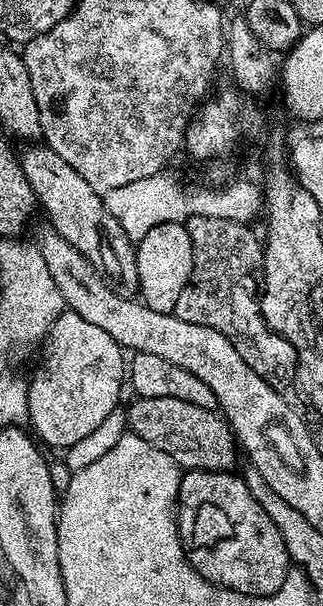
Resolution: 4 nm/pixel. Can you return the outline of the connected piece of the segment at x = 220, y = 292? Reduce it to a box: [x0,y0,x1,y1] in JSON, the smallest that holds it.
[173,216,301,402]

